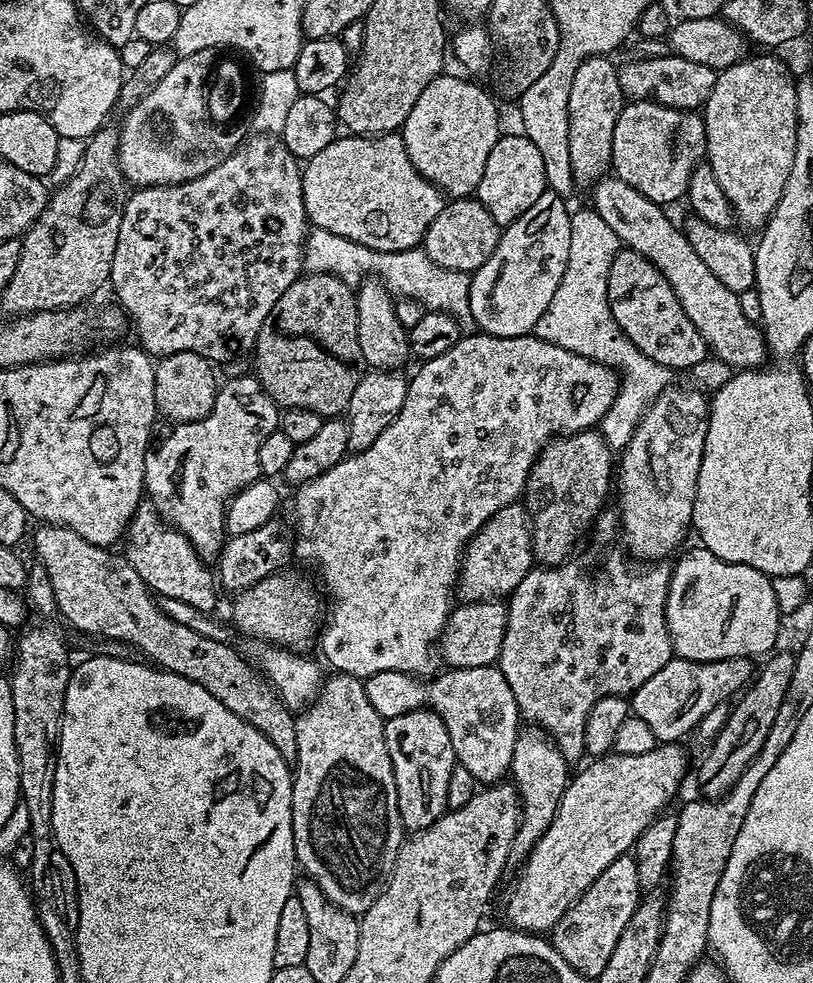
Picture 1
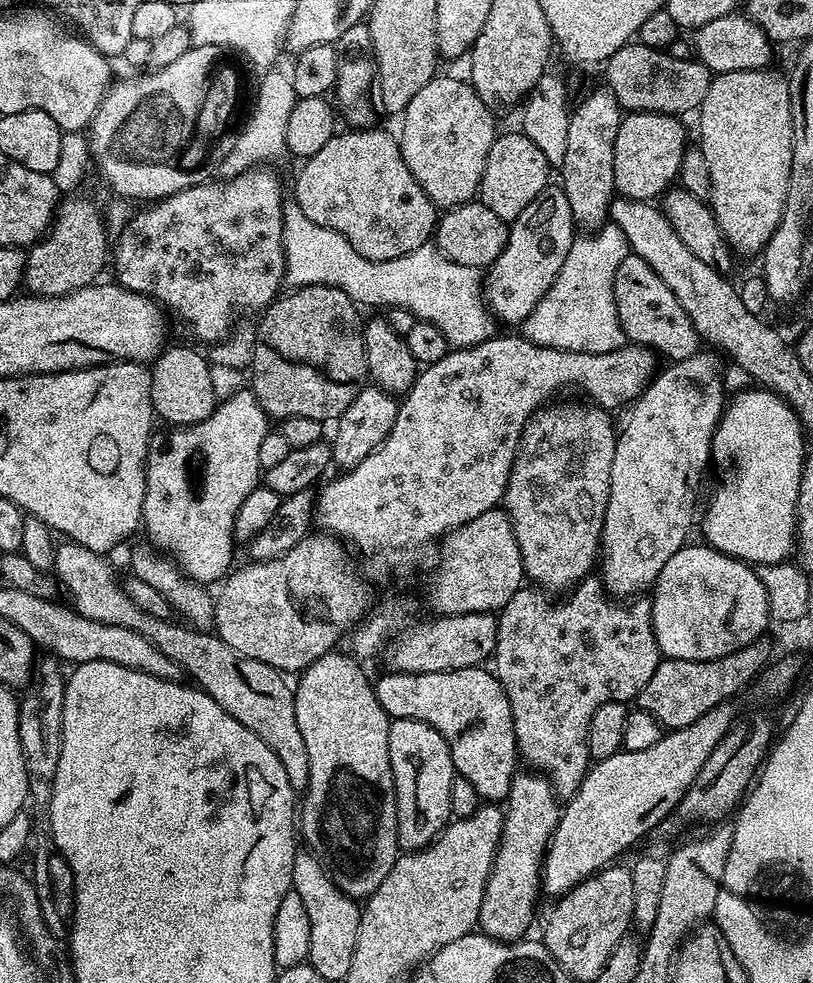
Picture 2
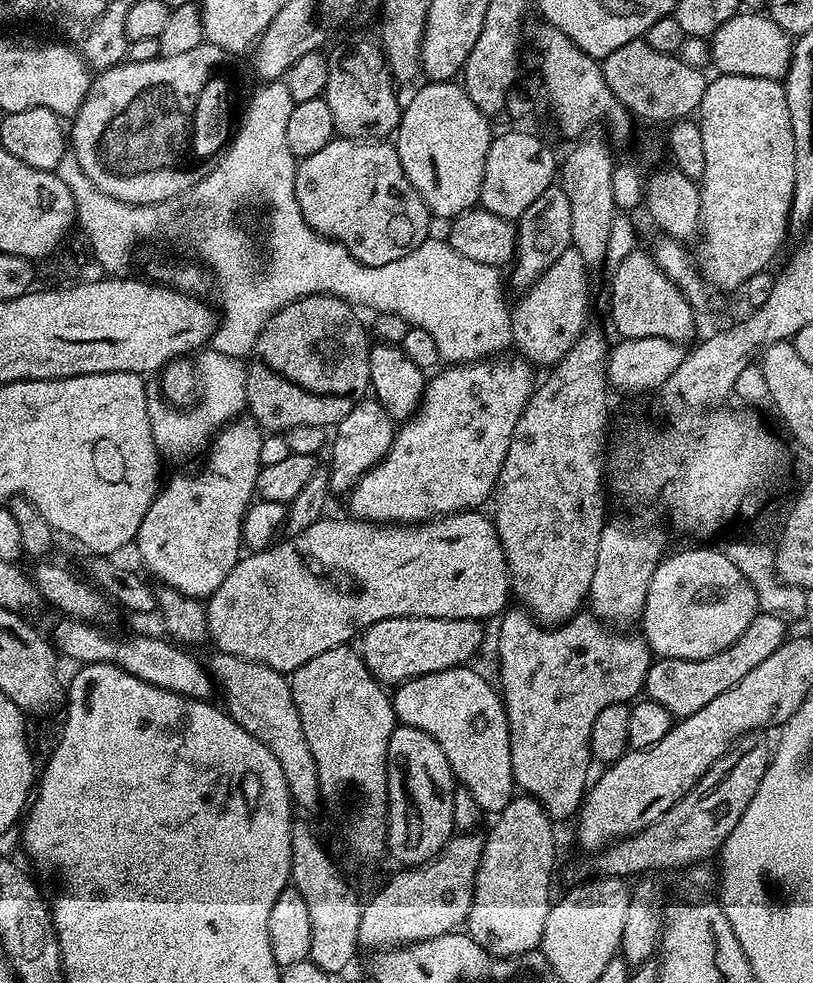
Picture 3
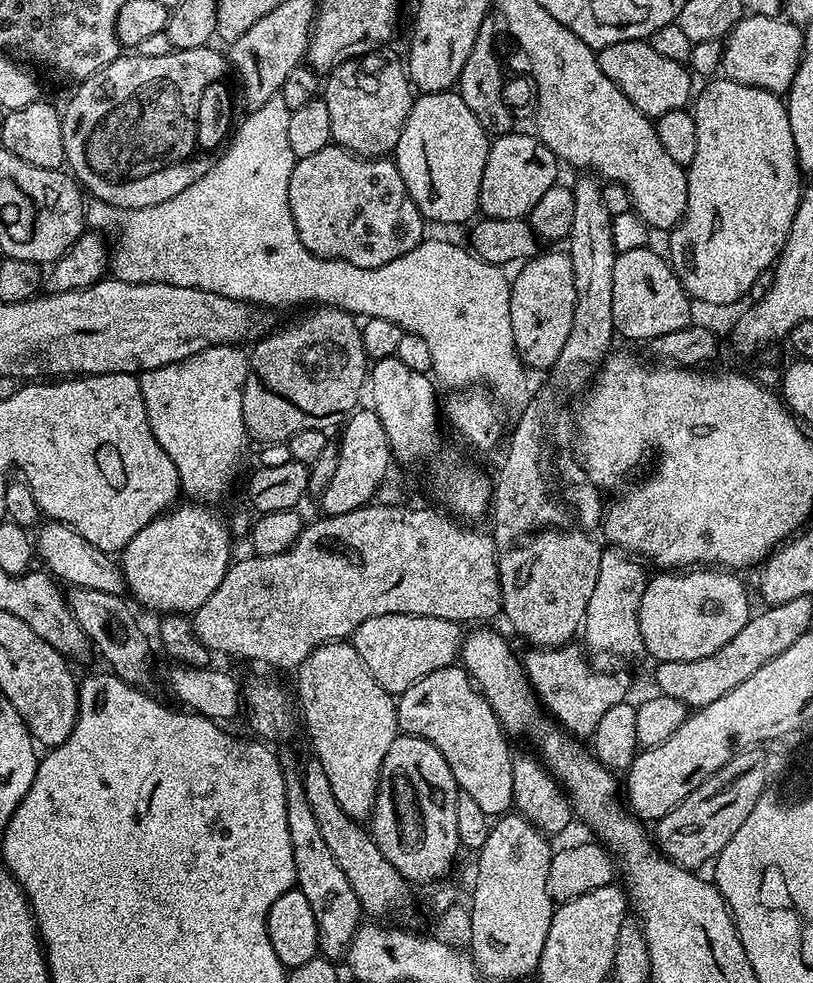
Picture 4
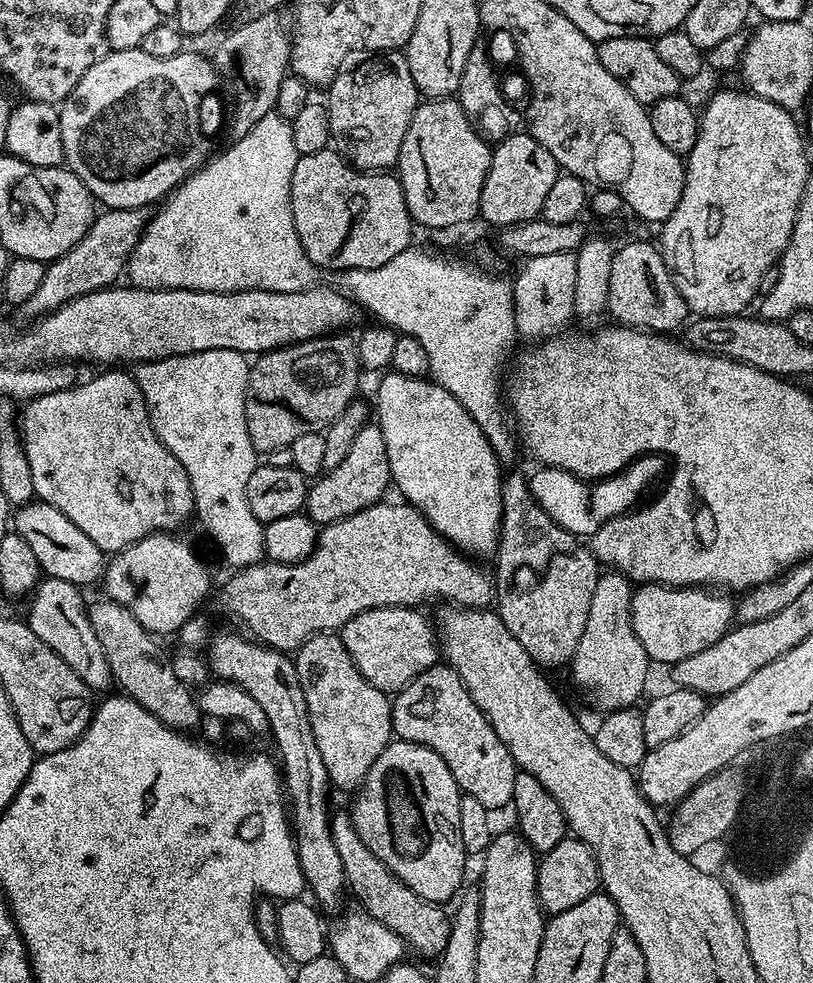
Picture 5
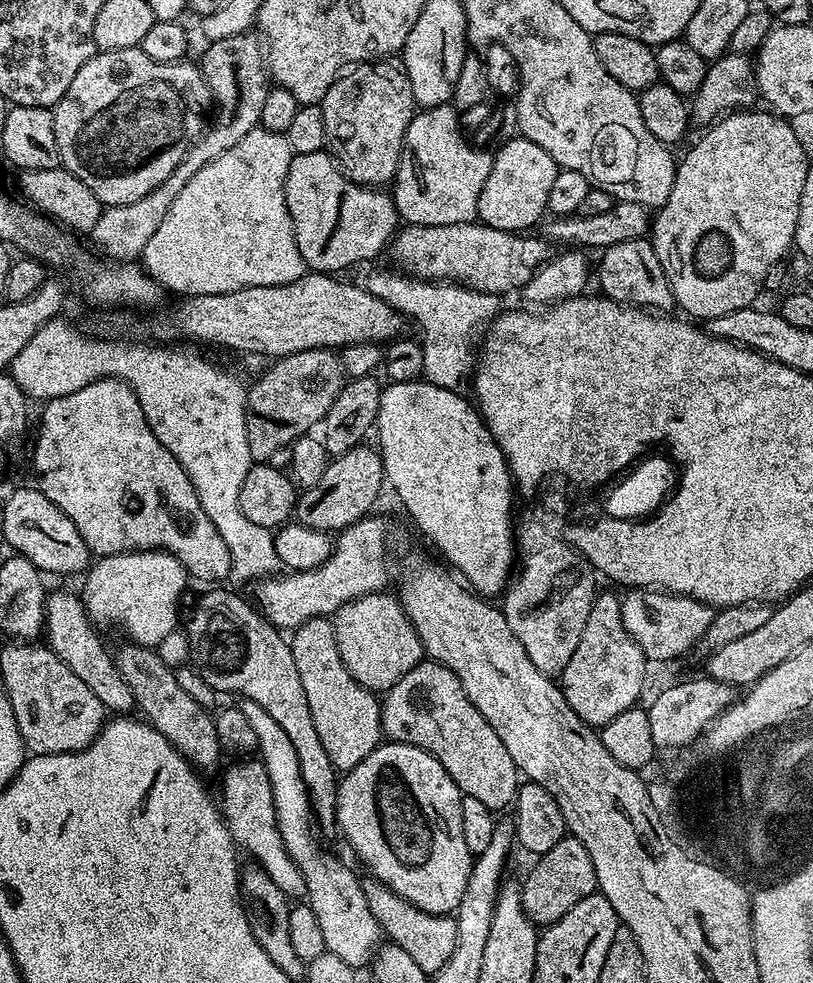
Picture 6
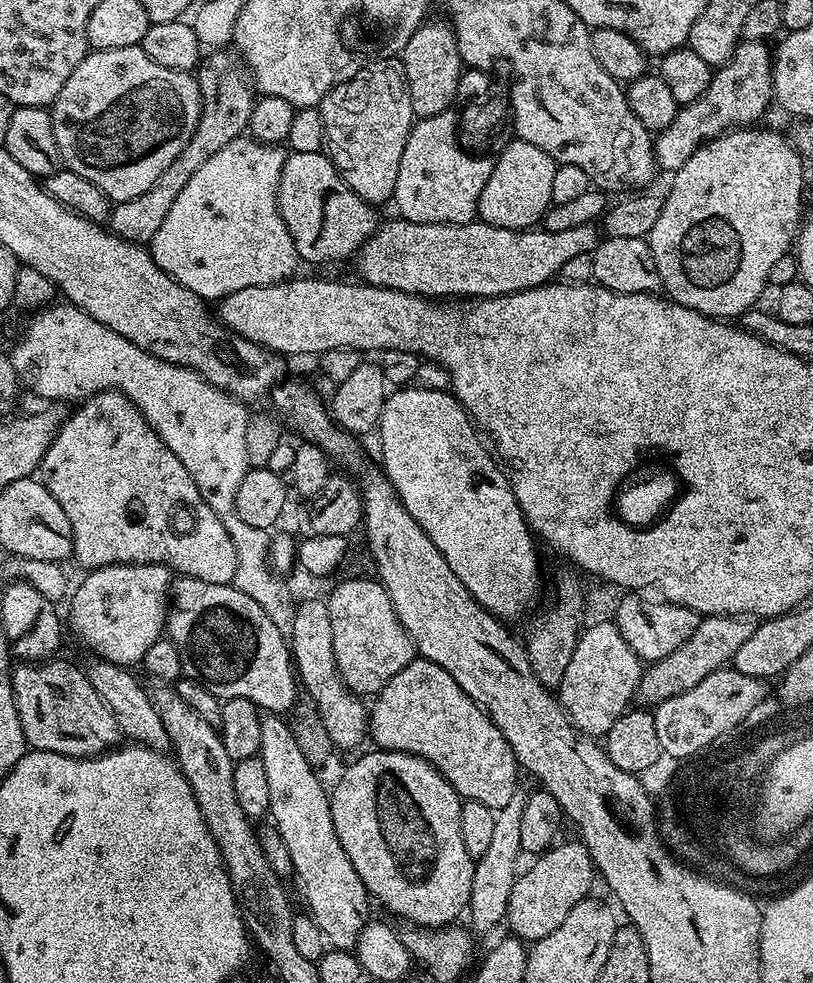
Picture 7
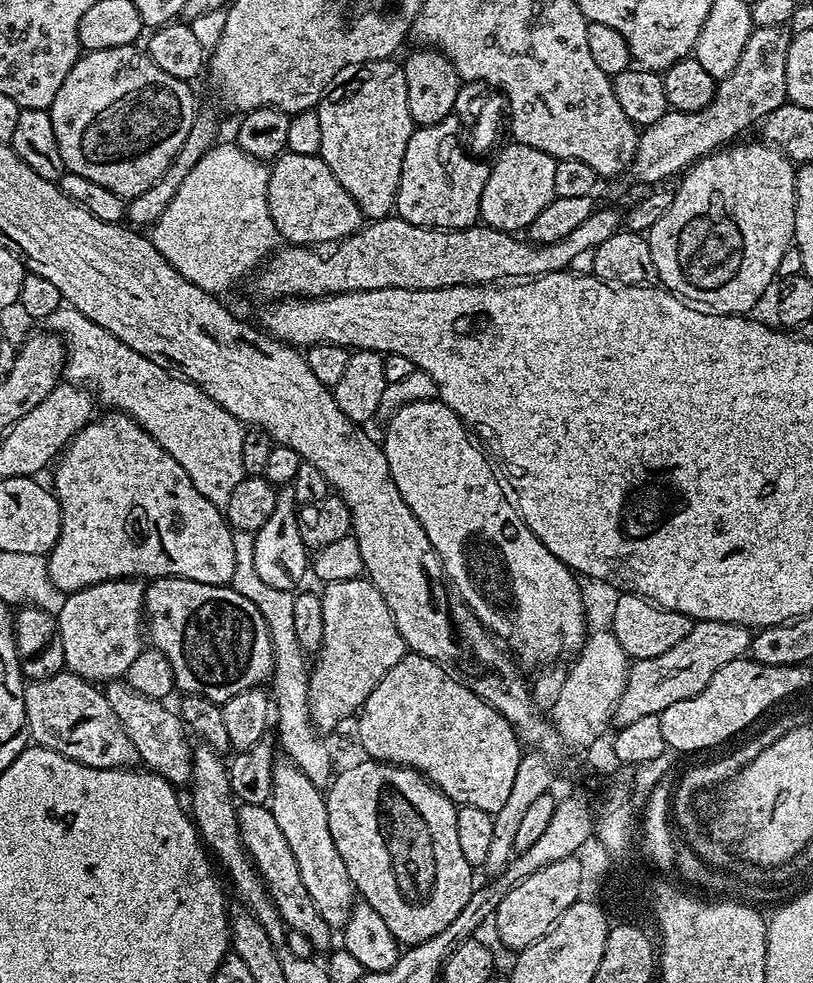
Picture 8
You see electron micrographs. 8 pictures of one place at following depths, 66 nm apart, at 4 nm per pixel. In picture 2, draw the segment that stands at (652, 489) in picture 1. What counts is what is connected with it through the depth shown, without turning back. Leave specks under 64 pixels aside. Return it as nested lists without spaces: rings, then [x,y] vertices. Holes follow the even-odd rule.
[[[701,350],[695,352],[690,358],[677,360],[669,363],[669,368],[661,367],[644,389],[643,394],[632,401],[627,409],[628,421],[624,429],[619,429],[616,438],[616,449],[614,450],[614,462],[610,466],[610,498],[606,502],[606,518],[604,519],[604,534],[602,537],[602,568],[604,564],[604,590],[613,598],[632,598],[637,594],[644,594],[655,585],[658,574],[674,554],[678,554],[680,548],[689,543],[688,535],[692,532],[692,523],[698,520],[698,504],[696,508],[696,487],[700,484],[700,471],[709,467],[710,453],[712,450],[712,435],[716,433],[716,424],[720,421],[726,407],[726,395],[724,396],[724,384],[720,381],[720,360],[721,357],[715,351]]]

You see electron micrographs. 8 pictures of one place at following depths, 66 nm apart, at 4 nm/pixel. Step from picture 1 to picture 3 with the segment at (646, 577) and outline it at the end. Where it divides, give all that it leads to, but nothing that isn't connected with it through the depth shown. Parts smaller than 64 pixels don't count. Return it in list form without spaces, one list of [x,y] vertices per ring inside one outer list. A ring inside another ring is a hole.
[[[512,606],[499,617],[498,623],[499,687],[508,715],[512,783],[523,795],[534,797],[553,821],[568,820],[571,816],[573,819],[584,803],[590,784],[590,730],[594,718],[598,718],[598,710],[606,710],[611,704],[628,704],[644,692],[654,653],[643,635],[631,636],[628,633],[631,631],[617,630],[588,610],[577,612],[562,624],[545,626],[527,608]]]

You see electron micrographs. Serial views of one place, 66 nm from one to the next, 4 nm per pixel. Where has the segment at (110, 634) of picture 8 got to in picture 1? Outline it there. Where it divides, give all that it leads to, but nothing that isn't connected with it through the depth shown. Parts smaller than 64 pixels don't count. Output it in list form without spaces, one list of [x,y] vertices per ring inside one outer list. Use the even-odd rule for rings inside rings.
[[[255,375],[236,376],[219,385],[210,414],[201,421],[176,424],[172,428],[173,432],[161,444],[153,443],[146,450],[144,486],[147,499],[156,513],[173,528],[177,528],[205,561],[215,561],[224,547],[224,512],[228,508],[228,501],[237,492],[261,479],[258,450],[262,447],[262,442],[279,429],[280,414],[281,409],[272,401],[267,387],[259,378]]]

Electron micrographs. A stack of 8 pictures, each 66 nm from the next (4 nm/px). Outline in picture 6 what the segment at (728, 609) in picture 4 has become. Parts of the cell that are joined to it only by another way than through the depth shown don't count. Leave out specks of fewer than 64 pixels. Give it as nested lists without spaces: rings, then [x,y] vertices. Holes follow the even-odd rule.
[[[628,590],[623,593],[620,609],[622,626],[638,642],[642,654],[649,661],[676,660],[684,656],[699,640],[707,637],[713,609],[689,596],[677,596],[667,590]]]

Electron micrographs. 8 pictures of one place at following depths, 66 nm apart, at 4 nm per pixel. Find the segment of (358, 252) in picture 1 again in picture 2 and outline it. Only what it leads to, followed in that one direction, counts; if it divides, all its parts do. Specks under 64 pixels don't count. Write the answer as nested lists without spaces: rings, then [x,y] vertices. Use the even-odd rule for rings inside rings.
[[[295,202],[285,203],[284,206],[284,284],[292,290],[315,284],[334,286],[343,290],[357,306],[384,304],[385,309],[406,306],[416,315],[417,320],[425,320],[438,326],[438,330],[446,334],[453,349],[478,346],[498,332],[497,321],[488,311],[488,303],[484,300],[481,269],[462,266],[462,262],[452,262],[432,242],[418,246],[418,250],[410,250],[410,254],[402,254],[402,258],[389,260],[362,258],[362,254],[358,254],[358,250],[354,250],[354,246],[350,246],[350,242],[342,238],[342,234],[326,226],[318,226],[318,222],[310,222],[310,218],[302,214],[302,206],[298,206]]]

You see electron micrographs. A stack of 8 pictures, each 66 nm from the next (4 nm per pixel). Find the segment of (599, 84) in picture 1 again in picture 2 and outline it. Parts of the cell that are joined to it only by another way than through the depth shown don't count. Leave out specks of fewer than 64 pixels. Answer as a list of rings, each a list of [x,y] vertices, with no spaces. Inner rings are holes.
[[[600,86],[588,92],[580,100],[580,105],[571,109],[568,121],[570,130],[566,134],[566,154],[558,166],[564,181],[562,187],[570,201],[573,225],[584,230],[601,228],[608,220],[608,207],[612,204],[614,186],[614,146],[618,139],[618,126],[622,119],[622,109],[614,94],[607,86]]]

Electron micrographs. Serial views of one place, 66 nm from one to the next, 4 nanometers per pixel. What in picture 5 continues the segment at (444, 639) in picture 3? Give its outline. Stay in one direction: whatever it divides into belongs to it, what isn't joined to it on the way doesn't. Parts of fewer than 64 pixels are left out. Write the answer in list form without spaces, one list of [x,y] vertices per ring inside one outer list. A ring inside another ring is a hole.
[[[391,604],[366,610],[339,628],[340,641],[370,686],[395,694],[418,678],[418,674],[437,667],[438,632],[433,621],[427,620],[420,612],[423,611],[415,607],[402,608],[398,604]]]

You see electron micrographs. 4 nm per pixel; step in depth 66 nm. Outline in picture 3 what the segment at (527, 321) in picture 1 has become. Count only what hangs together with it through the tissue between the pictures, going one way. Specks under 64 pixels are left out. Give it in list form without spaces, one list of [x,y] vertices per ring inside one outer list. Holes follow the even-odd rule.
[[[553,186],[547,188],[530,207],[525,210],[518,221],[516,230],[516,254],[511,261],[510,269],[512,268],[512,280],[510,276],[510,284],[519,290],[528,289],[532,283],[538,279],[543,272],[550,266],[554,266],[554,262],[558,258],[562,258],[562,254],[567,248],[572,247],[572,235],[570,234],[570,198],[566,198],[563,188]]]

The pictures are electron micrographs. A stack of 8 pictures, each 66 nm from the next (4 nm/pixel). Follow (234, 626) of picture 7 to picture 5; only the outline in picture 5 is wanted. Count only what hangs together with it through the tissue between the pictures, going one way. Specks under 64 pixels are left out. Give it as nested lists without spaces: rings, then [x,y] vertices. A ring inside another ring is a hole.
[[[224,632],[213,638],[206,651],[208,667],[213,677],[233,680],[254,698],[254,702],[258,702],[258,706],[262,706],[262,710],[266,710],[270,736],[276,739],[276,748],[280,751],[278,764],[282,769],[282,788],[290,805],[290,827],[304,883],[307,891],[312,891],[311,899],[328,913],[346,897],[346,885],[342,858],[338,858],[338,846],[334,846],[332,837],[328,808],[330,781],[318,751],[318,742],[314,742],[314,730],[310,726],[310,714],[306,710],[306,698],[298,682],[296,666],[285,653],[237,632]]]

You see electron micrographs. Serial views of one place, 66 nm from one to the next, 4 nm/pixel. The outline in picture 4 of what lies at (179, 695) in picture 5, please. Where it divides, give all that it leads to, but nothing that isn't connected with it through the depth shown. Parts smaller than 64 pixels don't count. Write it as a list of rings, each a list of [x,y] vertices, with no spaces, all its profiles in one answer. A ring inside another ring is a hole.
[[[69,587],[66,595],[74,614],[74,622],[82,626],[91,647],[95,651],[97,648],[101,658],[109,664],[105,665],[128,684],[148,686],[152,680],[152,648],[148,645],[147,634],[140,629],[140,624],[132,613],[133,605],[124,596],[106,594],[103,590]]]

